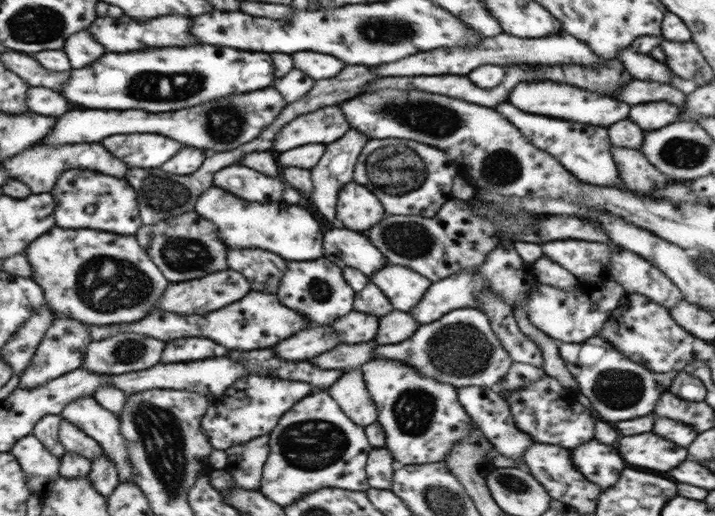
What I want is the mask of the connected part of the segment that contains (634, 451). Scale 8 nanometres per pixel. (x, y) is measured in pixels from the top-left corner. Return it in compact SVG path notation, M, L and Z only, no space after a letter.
M652 432L620 438L618 452L626 464L668 472L686 460L686 450Z

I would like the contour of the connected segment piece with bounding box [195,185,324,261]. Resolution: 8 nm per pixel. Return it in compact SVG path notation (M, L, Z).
M210 185L199 194L195 211L216 224L228 250L261 248L279 254L286 261L316 260L324 254L320 222L300 205L286 204L284 201L266 204L248 202L223 188Z

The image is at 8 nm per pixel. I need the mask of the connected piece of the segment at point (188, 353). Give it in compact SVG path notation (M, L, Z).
M186 337L168 342L168 352L164 352L164 362L190 362L204 360L212 356L226 356L228 350L208 338Z

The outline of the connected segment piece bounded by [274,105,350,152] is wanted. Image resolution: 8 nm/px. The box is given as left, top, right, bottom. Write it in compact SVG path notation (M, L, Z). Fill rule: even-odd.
M338 105L326 106L302 114L284 126L274 140L274 150L286 152L304 144L331 144L342 138L349 128Z

